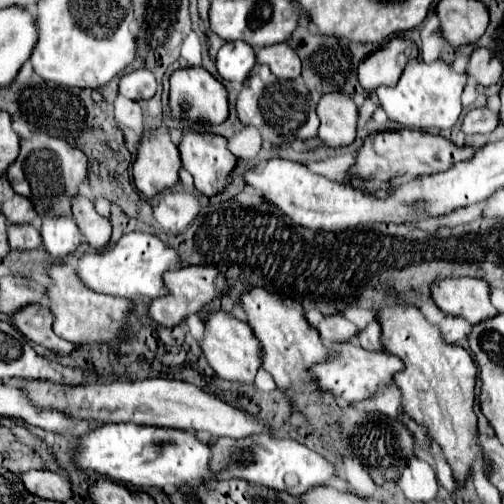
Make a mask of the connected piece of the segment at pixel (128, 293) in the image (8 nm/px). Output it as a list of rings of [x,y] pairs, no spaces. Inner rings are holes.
[[[134,231],[124,235],[112,249],[102,249],[98,253],[86,253],[78,261],[78,277],[84,281],[86,287],[118,295],[126,299],[158,299],[166,297],[170,291],[164,285],[162,277],[170,269],[180,269],[182,257],[176,249],[164,245],[156,235]]]

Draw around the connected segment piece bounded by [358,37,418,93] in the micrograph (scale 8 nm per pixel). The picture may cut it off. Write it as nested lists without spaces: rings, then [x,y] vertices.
[[[392,37],[358,67],[358,83],[366,93],[386,85],[394,87],[408,61],[418,57],[418,47],[402,37]]]

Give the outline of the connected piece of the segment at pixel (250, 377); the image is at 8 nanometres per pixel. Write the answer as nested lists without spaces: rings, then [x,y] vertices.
[[[212,313],[210,319],[206,321],[206,335],[200,341],[202,351],[210,363],[210,367],[228,381],[244,383],[244,385],[254,385],[256,371],[262,367],[262,347],[252,331],[250,325],[244,321],[228,315],[228,313]]]

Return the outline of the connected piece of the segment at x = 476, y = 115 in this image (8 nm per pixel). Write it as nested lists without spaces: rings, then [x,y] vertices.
[[[486,107],[472,109],[464,121],[462,121],[462,133],[474,135],[474,133],[490,133],[498,125],[498,115],[490,113]]]

